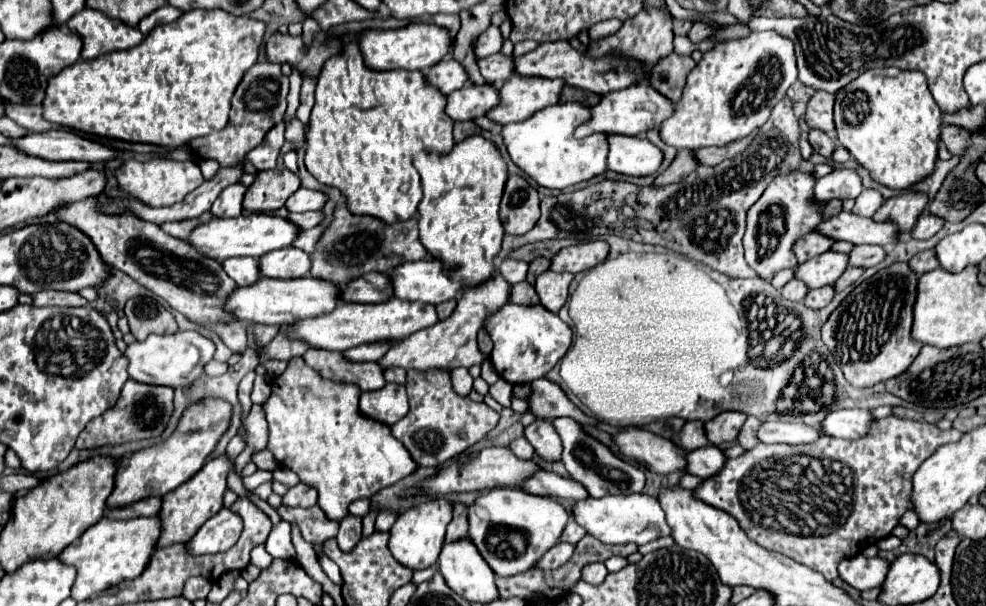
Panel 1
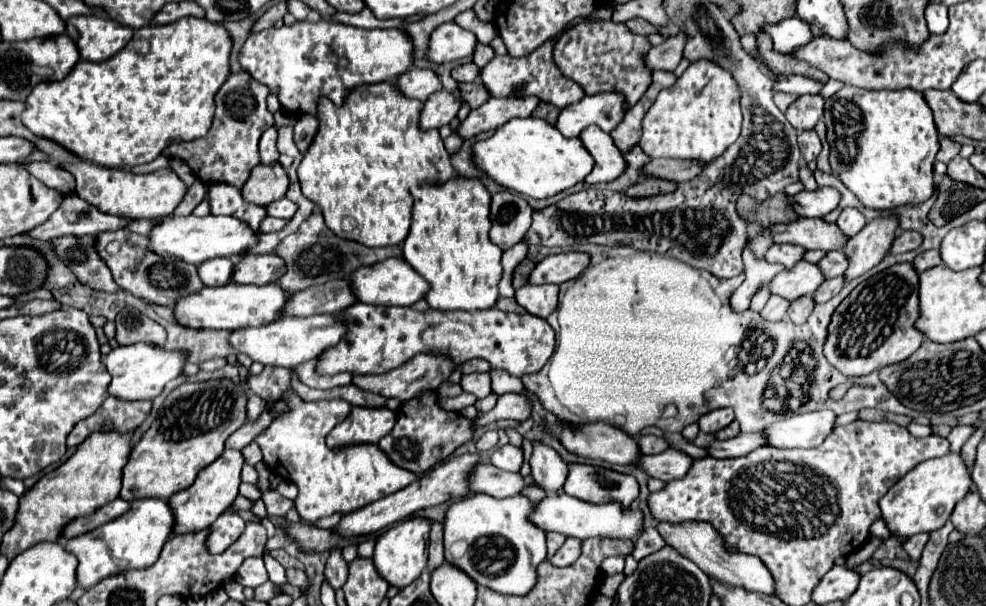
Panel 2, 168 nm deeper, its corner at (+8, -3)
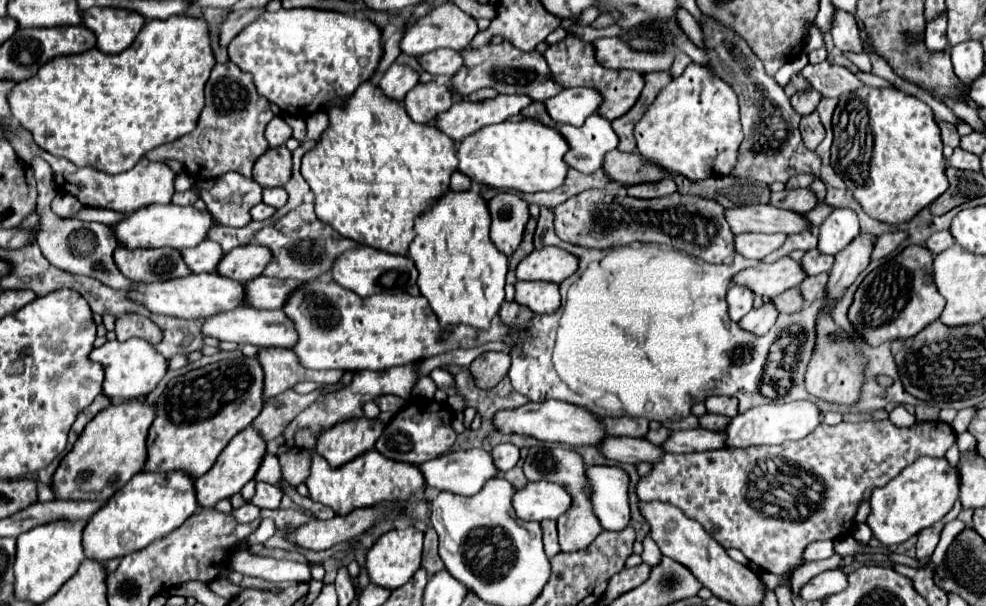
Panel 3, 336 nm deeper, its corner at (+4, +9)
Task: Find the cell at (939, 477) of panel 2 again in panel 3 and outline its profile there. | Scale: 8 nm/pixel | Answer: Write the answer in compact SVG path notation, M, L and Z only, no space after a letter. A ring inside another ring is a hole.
M920 457L920 461L906 467L884 487L876 487L870 497L870 515L866 525L872 529L872 537L882 545L898 545L912 535L940 521L958 499L958 471L948 465L946 459Z

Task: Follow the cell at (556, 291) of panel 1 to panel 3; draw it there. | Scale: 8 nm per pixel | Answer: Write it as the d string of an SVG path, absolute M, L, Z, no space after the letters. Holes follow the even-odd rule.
M518 281L514 301L526 305L536 315L550 315L560 307L560 291L558 285L546 281Z

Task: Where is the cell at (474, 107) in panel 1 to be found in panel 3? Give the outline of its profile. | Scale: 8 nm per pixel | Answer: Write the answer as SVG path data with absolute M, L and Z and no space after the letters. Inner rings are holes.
M434 81L416 85L416 89L410 89L402 101L402 107L414 123L432 123L434 117L442 111L448 111L450 105L452 95L448 93L448 87L436 85Z

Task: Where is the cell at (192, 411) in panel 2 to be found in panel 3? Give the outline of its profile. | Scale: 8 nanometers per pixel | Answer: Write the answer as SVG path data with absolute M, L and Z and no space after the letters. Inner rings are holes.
M232 357L222 359L218 365L206 365L186 375L172 379L160 399L156 401L156 419L148 433L148 461L144 471L186 471L190 477L200 477L216 463L220 451L228 445L228 441L248 427L264 407L264 371L256 357Z

